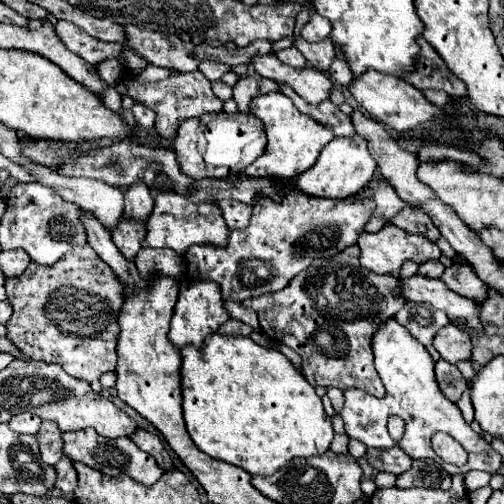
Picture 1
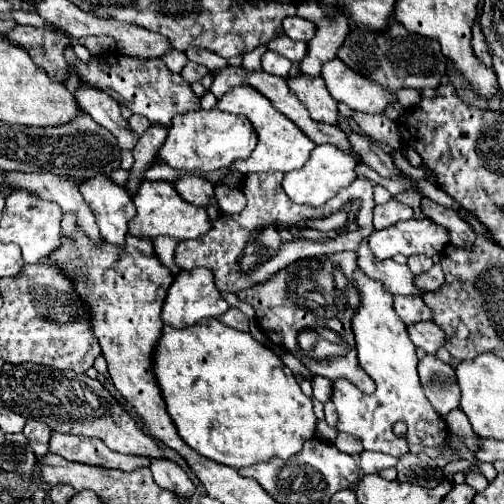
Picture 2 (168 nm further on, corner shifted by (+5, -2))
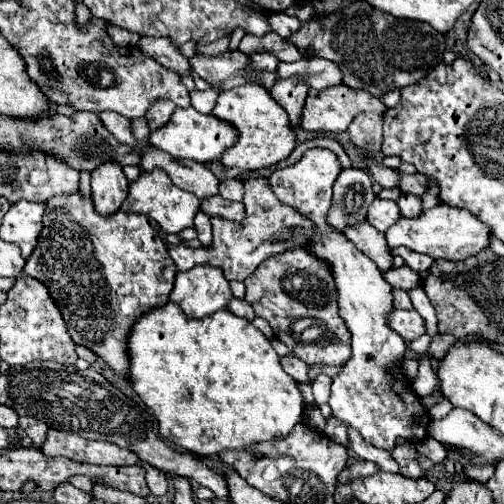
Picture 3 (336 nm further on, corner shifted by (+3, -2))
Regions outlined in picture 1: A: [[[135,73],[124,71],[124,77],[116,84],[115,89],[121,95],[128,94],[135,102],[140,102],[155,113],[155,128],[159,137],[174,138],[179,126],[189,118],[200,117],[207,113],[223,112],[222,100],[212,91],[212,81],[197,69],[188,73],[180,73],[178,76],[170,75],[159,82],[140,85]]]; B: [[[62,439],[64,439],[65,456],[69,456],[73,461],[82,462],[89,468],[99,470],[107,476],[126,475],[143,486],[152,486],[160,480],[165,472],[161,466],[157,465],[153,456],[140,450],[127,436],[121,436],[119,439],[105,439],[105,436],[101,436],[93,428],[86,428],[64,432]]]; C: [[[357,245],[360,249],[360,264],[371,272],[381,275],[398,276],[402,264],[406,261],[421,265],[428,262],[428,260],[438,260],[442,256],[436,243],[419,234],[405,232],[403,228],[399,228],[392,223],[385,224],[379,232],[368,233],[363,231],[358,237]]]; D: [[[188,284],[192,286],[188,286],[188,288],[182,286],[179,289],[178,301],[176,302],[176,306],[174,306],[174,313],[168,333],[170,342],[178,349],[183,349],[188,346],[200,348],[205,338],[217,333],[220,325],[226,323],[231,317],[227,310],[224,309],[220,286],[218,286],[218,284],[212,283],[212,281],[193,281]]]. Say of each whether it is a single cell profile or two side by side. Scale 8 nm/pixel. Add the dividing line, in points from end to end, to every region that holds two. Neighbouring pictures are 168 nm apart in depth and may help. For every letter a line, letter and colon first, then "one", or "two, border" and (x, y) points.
A: one
B: one
C: one
D: one

